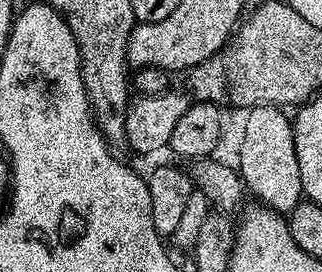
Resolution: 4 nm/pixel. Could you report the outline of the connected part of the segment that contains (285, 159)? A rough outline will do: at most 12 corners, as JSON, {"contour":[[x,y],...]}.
{"contour":[[248,111],[237,154],[246,191],[278,214],[303,200],[293,124]]}

